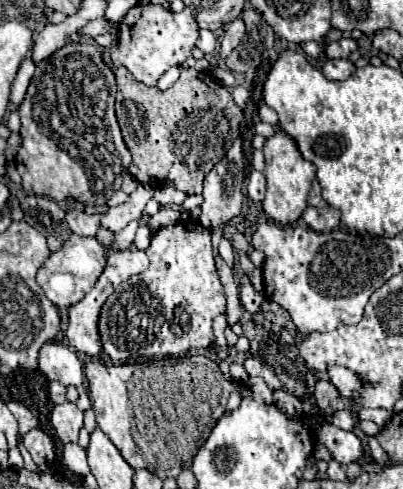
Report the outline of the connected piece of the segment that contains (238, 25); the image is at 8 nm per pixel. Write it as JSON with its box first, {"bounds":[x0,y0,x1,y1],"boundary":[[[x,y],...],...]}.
{"bounds":[220,17,246,57],"boundary":[[[238,17],[238,19],[234,19],[230,25],[228,25],[228,29],[226,29],[226,33],[224,33],[224,39],[222,39],[222,47],[220,47],[220,53],[224,55],[224,57],[228,57],[230,55],[230,51],[242,41],[242,37],[244,37],[244,33],[246,33],[246,27],[244,27],[244,21]]]}

